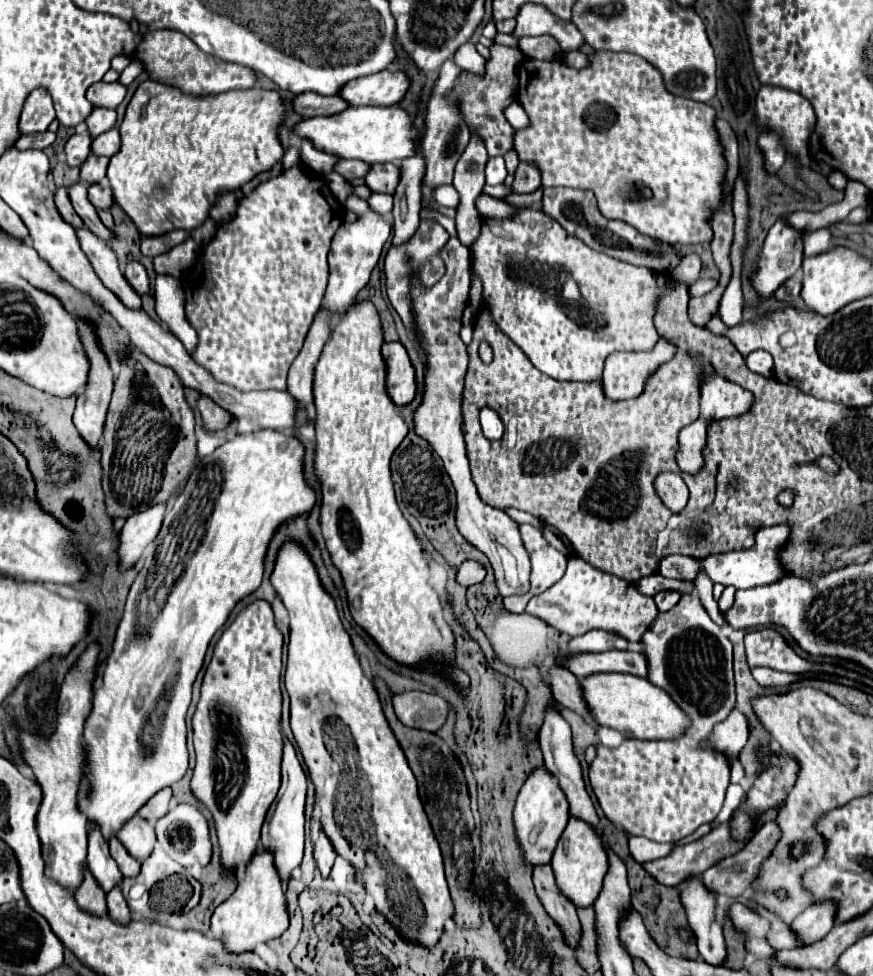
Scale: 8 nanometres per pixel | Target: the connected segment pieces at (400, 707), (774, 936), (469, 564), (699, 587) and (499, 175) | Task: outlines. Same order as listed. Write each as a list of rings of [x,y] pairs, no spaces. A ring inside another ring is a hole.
[[[403,692],[391,696],[397,718],[417,730],[435,732],[443,726],[447,716],[447,704],[437,694],[427,692]]]
[[[771,920],[771,930],[767,934],[767,942],[773,950],[797,948],[799,946],[799,944],[795,944],[795,936],[791,936],[789,924],[779,924],[779,920]]]
[[[467,560],[459,566],[457,570],[457,582],[461,586],[471,586],[471,584],[479,584],[481,580],[485,578],[485,570],[479,562],[473,562],[473,560]]]
[[[700,572],[695,579],[695,588],[698,597],[706,611],[713,610],[715,604],[718,606],[717,601],[713,597],[713,586],[711,580],[703,572]]]
[[[495,156],[495,158],[489,158],[487,164],[485,164],[485,184],[503,184],[507,176],[507,170],[505,170],[505,162],[503,162],[503,156]]]

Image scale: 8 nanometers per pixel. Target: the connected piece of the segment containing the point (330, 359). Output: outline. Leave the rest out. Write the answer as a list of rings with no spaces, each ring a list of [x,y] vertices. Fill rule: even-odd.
[[[363,300],[361,304],[353,304],[353,310],[343,316],[339,328],[335,328],[335,336],[327,342],[327,352],[321,352],[315,368],[313,404],[317,410],[317,442],[313,470],[321,486],[321,534],[333,566],[341,572],[353,620],[397,664],[415,670],[431,670],[437,676],[443,676],[461,694],[467,694],[469,676],[455,666],[455,636],[443,616],[441,598],[429,582],[429,566],[423,548],[395,502],[389,462],[409,428],[399,416],[399,408],[391,404],[391,398],[385,392],[381,346],[383,332],[377,310],[371,300]]]

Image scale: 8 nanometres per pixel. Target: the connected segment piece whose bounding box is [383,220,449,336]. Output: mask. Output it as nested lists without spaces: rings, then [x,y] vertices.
[[[423,220],[419,224],[419,230],[416,230],[415,236],[411,238],[411,242],[401,246],[392,245],[387,250],[384,261],[383,272],[385,272],[385,288],[387,288],[389,304],[397,310],[397,314],[401,316],[401,320],[411,336],[415,336],[415,330],[411,328],[411,304],[407,304],[407,272],[419,272],[419,276],[423,276],[423,284],[437,284],[446,272],[443,260],[439,260],[439,256],[435,256],[435,252],[439,252],[439,248],[443,248],[443,244],[449,240],[449,234],[445,230],[431,230],[429,226],[439,228],[437,222]]]

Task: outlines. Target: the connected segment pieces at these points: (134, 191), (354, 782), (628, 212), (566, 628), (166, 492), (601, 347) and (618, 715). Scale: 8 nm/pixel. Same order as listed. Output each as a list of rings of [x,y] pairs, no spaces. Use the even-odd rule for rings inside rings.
[[[151,80],[141,82],[139,88],[135,90],[127,110],[125,110],[123,122],[119,126],[121,146],[119,146],[119,152],[115,156],[111,156],[109,170],[107,170],[115,202],[133,220],[133,224],[137,226],[137,232],[141,236],[161,236],[161,234],[167,234],[167,232],[177,230],[177,228],[193,230],[193,228],[201,226],[209,218],[209,210],[221,192],[233,192],[233,190],[241,188],[243,184],[251,182],[257,174],[271,170],[283,158],[283,148],[279,144],[279,138],[275,136],[275,128],[279,128],[279,120],[283,120],[283,100],[273,90],[249,88],[247,92],[223,92],[223,96],[215,96],[215,100],[191,100],[191,96],[183,96],[181,92],[175,92],[175,88],[167,88],[165,84],[155,84]]]
[[[297,542],[283,544],[271,582],[291,618],[291,642],[285,670],[285,688],[291,698],[291,730],[319,796],[323,830],[331,836],[339,856],[349,860],[355,868],[363,868],[361,878],[367,892],[373,896],[375,908],[383,912],[407,940],[429,948],[437,944],[445,920],[453,916],[453,904],[443,872],[441,850],[419,800],[417,780],[385,720],[371,680],[363,674],[351,638],[339,620],[335,600],[323,590],[313,562]]]
[[[595,50],[591,56],[587,56],[587,66],[581,70],[569,68],[563,64],[563,60],[535,60],[527,58],[519,66],[519,86],[517,86],[517,100],[525,108],[529,116],[529,126],[523,130],[515,130],[513,134],[513,150],[517,152],[521,162],[533,164],[541,172],[541,184],[543,186],[567,186],[567,188],[579,188],[579,190],[591,190],[597,198],[599,212],[603,212],[609,220],[621,220],[629,226],[633,226],[639,234],[667,242],[667,244],[701,244],[713,240],[713,232],[709,226],[709,216],[715,208],[723,204],[723,180],[725,180],[725,158],[723,148],[715,130],[715,110],[709,104],[701,104],[689,98],[673,96],[663,88],[661,72],[651,66],[647,60],[643,60],[637,54],[629,52],[611,52],[611,50]]]
[[[577,556],[569,560],[567,572],[559,582],[529,600],[525,612],[569,636],[583,636],[589,630],[601,628],[613,630],[629,642],[639,642],[659,614],[654,599],[643,596],[631,582],[602,572]]]
[[[135,350],[135,356],[131,356],[131,360],[125,360],[119,364],[113,398],[107,412],[105,432],[101,438],[101,466],[103,466],[101,484],[105,492],[107,516],[113,520],[117,518],[127,520],[129,516],[133,516],[133,512],[145,510],[147,506],[167,504],[167,500],[179,494],[195,462],[197,462],[195,418],[193,418],[193,410],[189,408],[185,400],[183,382],[171,368],[157,364]]]
[[[523,206],[519,208],[513,216],[509,218],[483,218],[481,222],[481,232],[479,232],[479,238],[469,246],[471,250],[471,270],[473,270],[473,276],[477,276],[483,284],[483,292],[481,292],[481,304],[491,312],[497,328],[515,344],[523,350],[523,354],[529,358],[529,362],[543,374],[555,378],[555,380],[585,380],[585,382],[591,382],[591,380],[601,380],[603,376],[603,362],[605,358],[615,352],[615,350],[653,350],[653,346],[657,344],[659,336],[655,332],[655,326],[653,326],[653,314],[655,314],[655,302],[659,298],[659,294],[665,290],[663,286],[663,276],[657,274],[657,272],[651,272],[649,268],[641,268],[641,266],[633,266],[633,264],[627,264],[627,262],[621,262],[621,260],[615,260],[607,254],[599,254],[599,252],[593,252],[593,248],[587,248],[581,240],[575,240],[571,238],[567,232],[563,232],[563,228],[559,228],[559,224],[555,224],[549,216],[543,216],[543,212],[531,208],[531,206]],[[567,276],[571,278],[573,286],[571,286],[571,296],[567,298]]]
[[[593,674],[579,680],[583,700],[589,708],[591,718],[599,726],[607,726],[619,730],[625,738],[637,740],[667,740],[671,736],[679,736],[683,728],[687,728],[687,716],[675,708],[673,700],[661,688],[655,688],[649,680],[631,676],[631,674]]]

